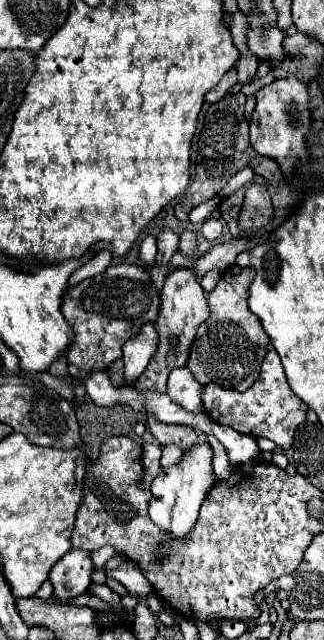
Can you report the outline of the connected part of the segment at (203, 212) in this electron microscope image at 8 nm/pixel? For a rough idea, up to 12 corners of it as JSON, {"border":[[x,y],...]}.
{"border":[[221,197],[193,207],[189,221],[203,223],[219,207]]}

